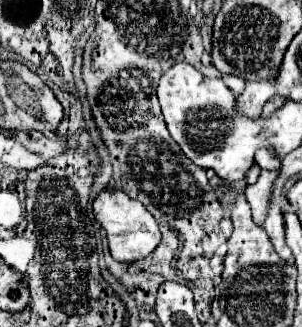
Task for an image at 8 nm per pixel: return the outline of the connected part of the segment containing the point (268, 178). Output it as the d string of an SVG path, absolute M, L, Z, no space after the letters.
M262 170L258 182L252 184L252 186L246 186L246 200L252 208L252 218L260 226L266 218L266 206L270 204L270 190L272 190L272 184L274 184L276 176L278 176L278 172Z

